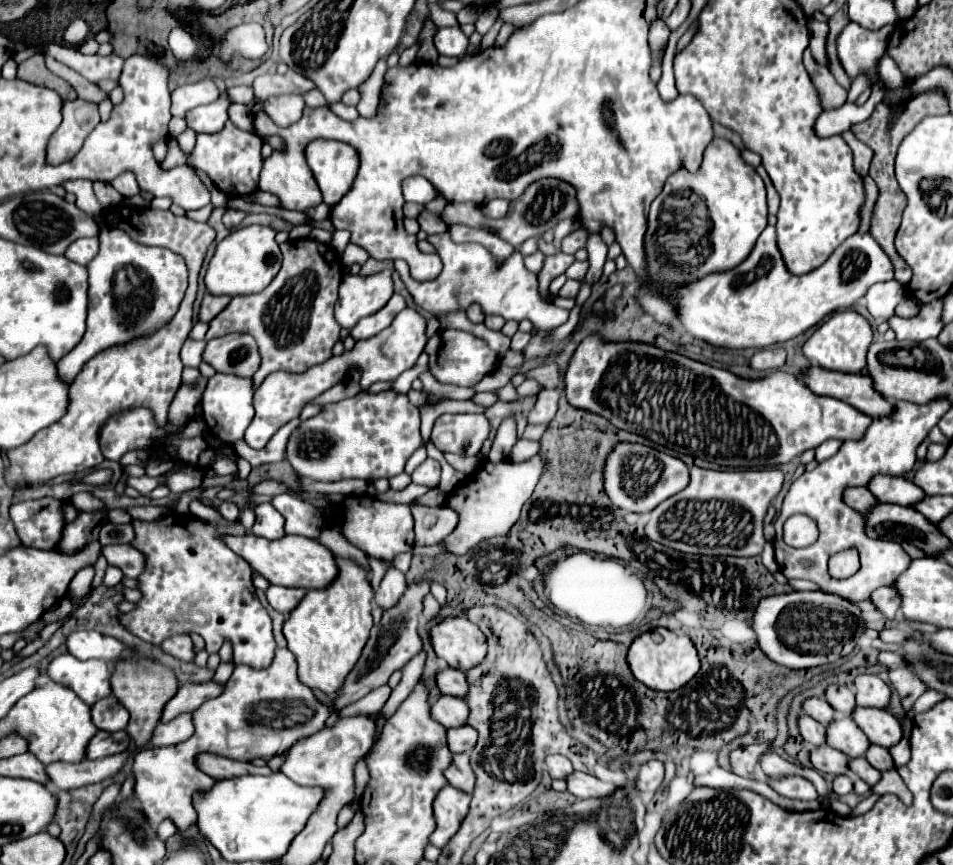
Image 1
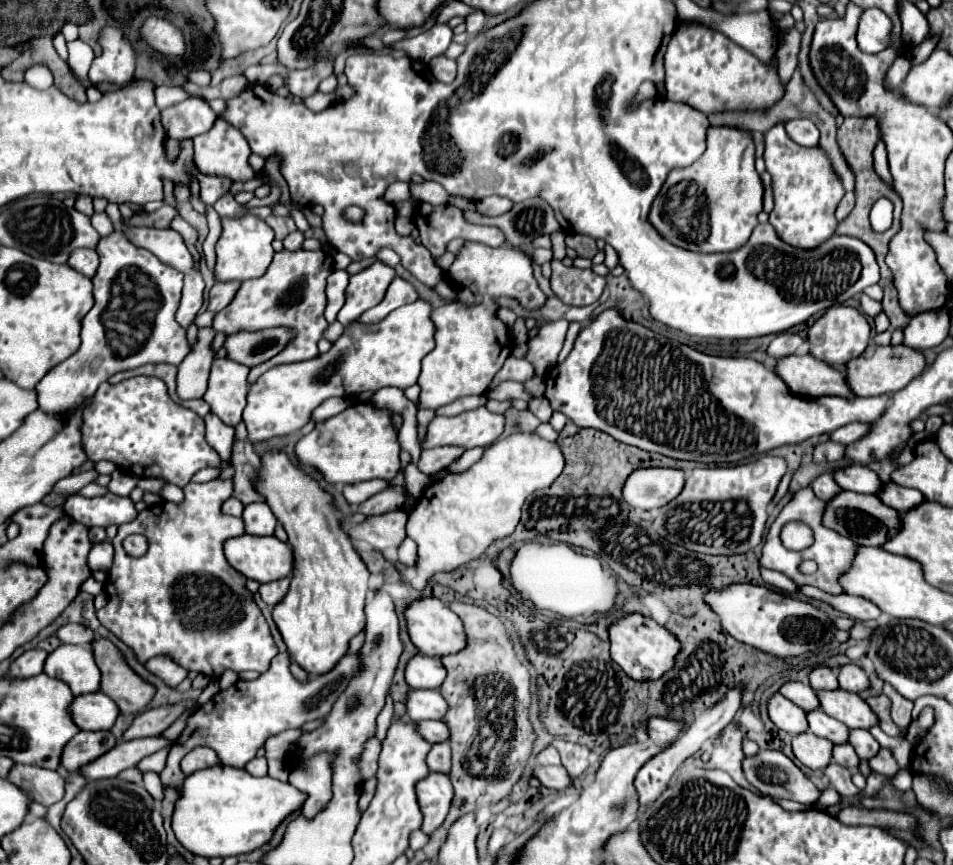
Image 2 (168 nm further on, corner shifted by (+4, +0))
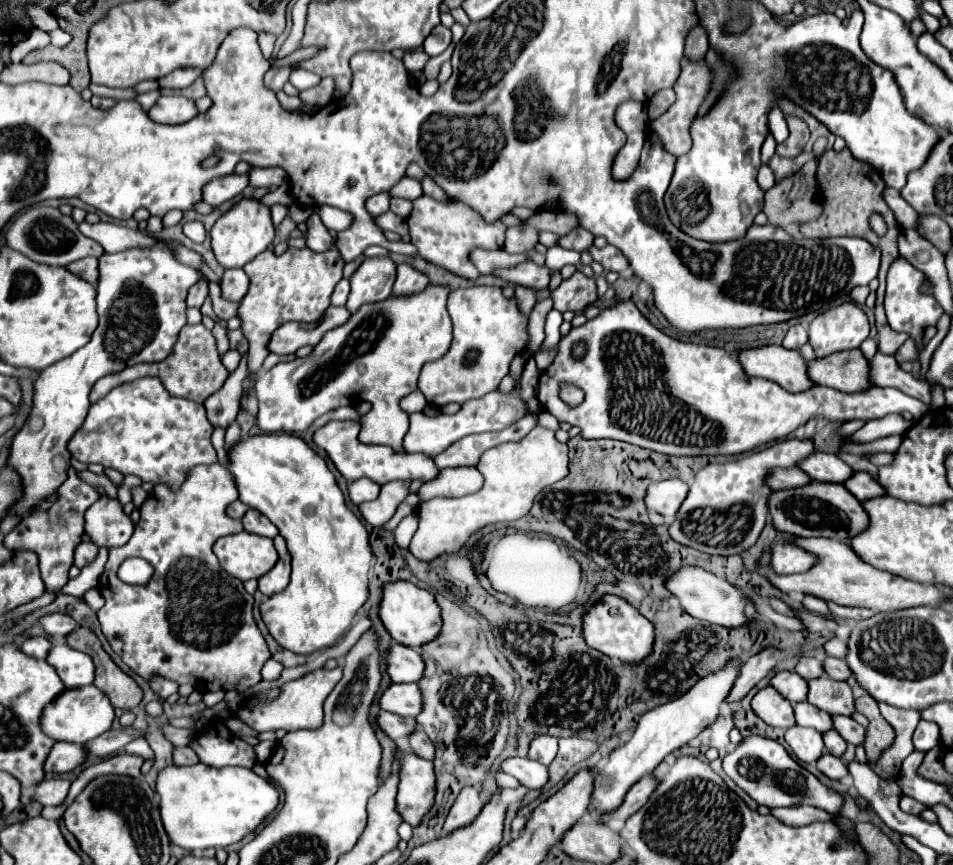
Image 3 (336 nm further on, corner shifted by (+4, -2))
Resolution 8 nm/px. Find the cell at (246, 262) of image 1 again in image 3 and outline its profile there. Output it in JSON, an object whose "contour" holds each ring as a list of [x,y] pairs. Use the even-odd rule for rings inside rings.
{"contour":[[[242,198],[216,220],[210,236],[212,236],[212,250],[216,254],[216,260],[224,268],[242,268],[260,252],[264,252],[274,240],[274,224],[270,218],[270,208],[264,206],[260,200]]]}

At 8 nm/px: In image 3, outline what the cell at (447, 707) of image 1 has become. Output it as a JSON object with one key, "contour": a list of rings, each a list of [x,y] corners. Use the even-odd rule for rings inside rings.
{"contour":[[[388,684],[378,694],[378,706],[404,718],[416,718],[420,712],[420,690],[416,684]]]}

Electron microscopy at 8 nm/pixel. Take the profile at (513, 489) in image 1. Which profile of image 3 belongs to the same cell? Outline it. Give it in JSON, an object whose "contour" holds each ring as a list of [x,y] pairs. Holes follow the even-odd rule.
{"contour":[[[538,426],[518,444],[500,444],[484,452],[478,470],[484,476],[484,486],[478,492],[462,498],[432,498],[420,506],[420,524],[410,542],[410,552],[416,558],[428,562],[444,552],[458,552],[476,530],[526,516],[542,488],[568,476],[568,446],[558,442],[552,430]]]}

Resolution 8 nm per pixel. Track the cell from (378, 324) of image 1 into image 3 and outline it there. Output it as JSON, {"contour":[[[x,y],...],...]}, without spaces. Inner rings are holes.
{"contour":[[[398,264],[398,278],[394,282],[394,296],[408,296],[412,292],[420,292],[422,288],[428,286],[428,276],[410,264]]]}

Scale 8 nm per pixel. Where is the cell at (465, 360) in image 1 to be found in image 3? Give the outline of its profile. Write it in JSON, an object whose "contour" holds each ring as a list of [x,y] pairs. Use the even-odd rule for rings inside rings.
{"contour":[[[498,286],[458,288],[448,298],[448,312],[454,324],[454,340],[444,358],[428,362],[422,368],[418,388],[428,404],[440,408],[448,402],[464,404],[472,398],[498,388],[500,380],[510,372],[516,354],[528,348],[528,316],[518,308],[518,300],[506,298]]]}

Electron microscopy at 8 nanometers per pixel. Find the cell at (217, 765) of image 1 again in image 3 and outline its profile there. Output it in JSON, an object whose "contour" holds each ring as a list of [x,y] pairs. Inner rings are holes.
{"contour":[[[174,748],[172,756],[174,756],[174,762],[178,766],[188,766],[188,764],[198,764],[200,762],[192,748]]]}

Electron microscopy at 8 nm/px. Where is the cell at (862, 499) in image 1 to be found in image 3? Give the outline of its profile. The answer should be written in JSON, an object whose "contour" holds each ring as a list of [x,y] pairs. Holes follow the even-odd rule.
{"contour":[[[774,468],[770,470],[770,476],[766,476],[764,484],[772,490],[788,490],[788,488],[798,488],[812,482],[808,474],[800,472],[798,468]]]}

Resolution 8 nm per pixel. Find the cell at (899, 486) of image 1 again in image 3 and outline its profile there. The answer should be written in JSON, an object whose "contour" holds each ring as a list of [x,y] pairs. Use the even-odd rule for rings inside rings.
{"contour":[[[812,452],[808,458],[800,460],[796,466],[802,472],[806,472],[812,480],[836,482],[836,484],[842,484],[854,472],[836,454],[828,454],[828,452]]]}

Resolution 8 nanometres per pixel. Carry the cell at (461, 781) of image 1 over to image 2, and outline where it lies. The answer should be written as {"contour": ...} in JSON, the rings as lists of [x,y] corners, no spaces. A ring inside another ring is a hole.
{"contour":[[[436,744],[432,746],[430,754],[428,754],[428,768],[432,772],[440,772],[440,774],[450,774],[452,770],[452,750],[450,744]]]}

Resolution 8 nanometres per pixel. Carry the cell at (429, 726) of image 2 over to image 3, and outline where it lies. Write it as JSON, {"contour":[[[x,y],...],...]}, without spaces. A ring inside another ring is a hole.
{"contour":[[[380,710],[376,716],[378,728],[392,740],[398,740],[400,736],[410,736],[416,730],[416,720],[414,718],[402,718],[392,712]]]}

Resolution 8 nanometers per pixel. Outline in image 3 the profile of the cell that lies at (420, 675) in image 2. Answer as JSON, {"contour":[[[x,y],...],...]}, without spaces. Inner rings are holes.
{"contour":[[[392,644],[386,656],[386,672],[392,682],[416,682],[420,680],[420,672],[424,672],[424,662],[414,648]]]}

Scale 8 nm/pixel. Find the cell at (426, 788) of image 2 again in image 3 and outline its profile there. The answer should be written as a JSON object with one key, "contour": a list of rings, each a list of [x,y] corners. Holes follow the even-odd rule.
{"contour":[[[396,750],[394,764],[398,766],[398,796],[396,810],[410,826],[420,824],[436,796],[436,778],[432,762],[416,756],[410,750]]]}

